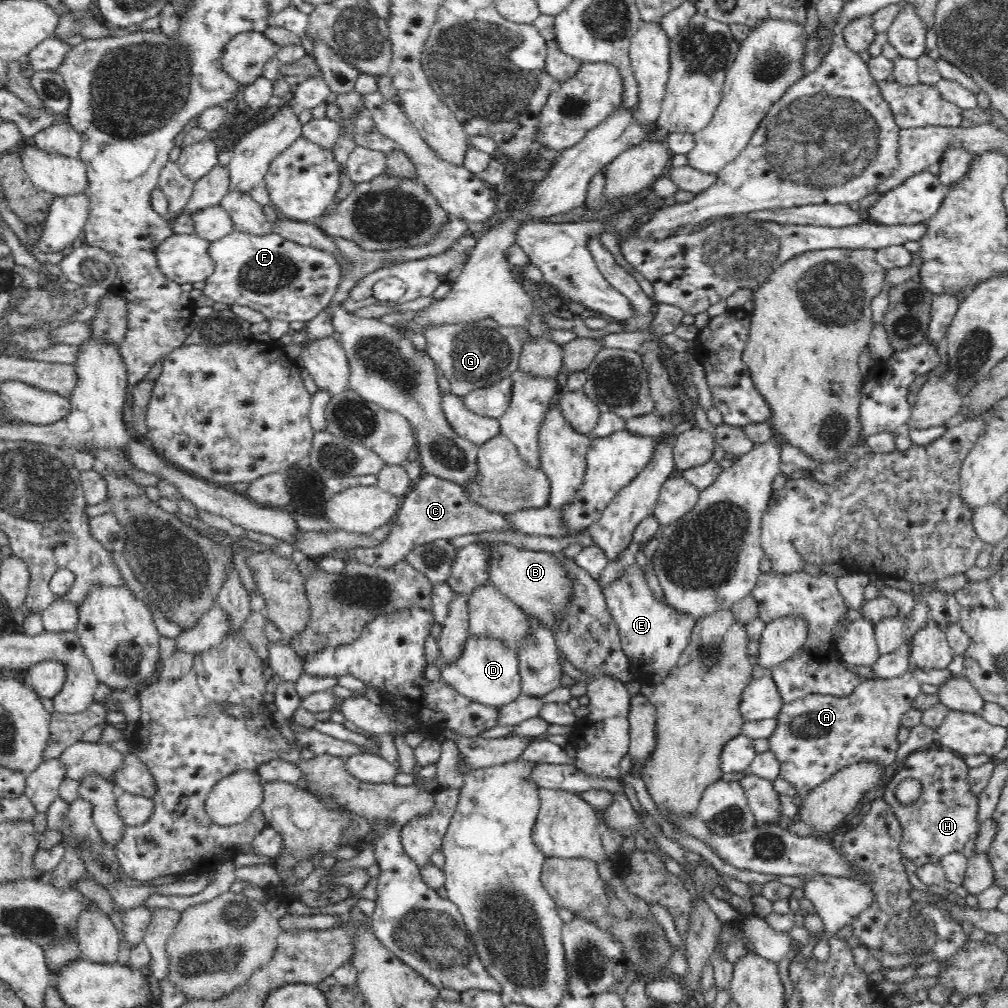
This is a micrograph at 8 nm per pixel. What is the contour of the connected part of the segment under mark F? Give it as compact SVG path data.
M234 230L222 240L211 243L209 254L214 261L214 272L205 280L204 296L208 296L214 303L250 307L262 313L267 321L300 321L307 324L329 307L341 282L340 265L330 253L300 246L277 233L256 236Z

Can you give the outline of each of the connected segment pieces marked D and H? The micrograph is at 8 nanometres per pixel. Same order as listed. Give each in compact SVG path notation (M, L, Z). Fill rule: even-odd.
M470 634L463 654L454 663L443 665L441 680L472 702L504 709L522 694L519 658L516 651L495 638L478 638Z
M935 744L929 748L908 754L901 767L891 772L880 797L884 799L901 822L903 837L900 841L901 854L916 866L938 863L941 856L954 851L966 851L971 838L979 830L979 799L970 793L967 777L968 765L962 756ZM915 779L922 785L922 794L911 804L904 805L897 799L897 789L903 781Z

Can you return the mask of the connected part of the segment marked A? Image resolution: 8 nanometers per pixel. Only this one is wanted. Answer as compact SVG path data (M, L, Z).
M914 668L898 678L868 679L862 682L853 694L846 697L830 696L828 694L810 694L805 698L794 700L784 705L777 715L777 728L769 740L769 749L780 761L779 778L786 780L802 798L806 798L824 782L834 777L839 770L860 761L874 761L882 767L891 769L899 749L898 732L901 729L902 718L913 708L912 700L922 692L922 684L937 686L940 689L955 675L950 670L927 670Z

